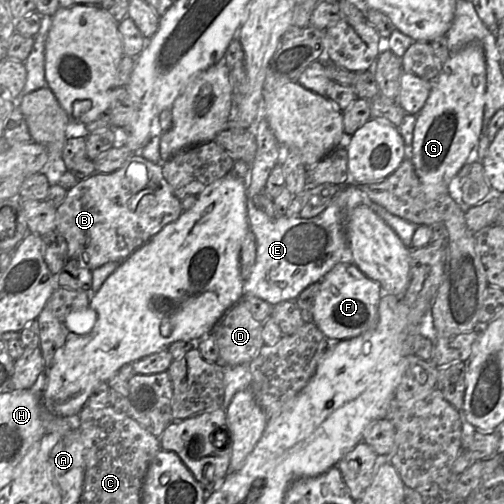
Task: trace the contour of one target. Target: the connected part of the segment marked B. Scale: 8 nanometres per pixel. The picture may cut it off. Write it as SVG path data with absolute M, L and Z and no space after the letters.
M139 153L131 155L124 164L116 171L108 174L94 173L90 177L79 181L74 187L67 190L67 195L62 204L57 208L57 226L58 231L65 238L68 246L69 258L78 260L82 266L91 271L108 262L122 262L129 257L135 250L145 244L154 235L156 235L165 225L175 221L183 212L181 201L174 195L172 187L163 176L160 163L153 163L142 157Z

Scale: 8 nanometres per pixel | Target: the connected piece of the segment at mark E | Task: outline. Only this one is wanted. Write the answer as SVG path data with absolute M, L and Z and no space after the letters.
M357 185L347 187L331 205L313 218L287 218L286 215L270 218L254 205L252 198L247 198L249 227L256 238L256 260L248 279L244 281L244 294L261 298L272 306L282 301L296 300L305 288L320 282L336 264L353 263L345 222L347 215L359 205L371 208L395 231L406 247L412 248L412 237L419 225L374 203Z

